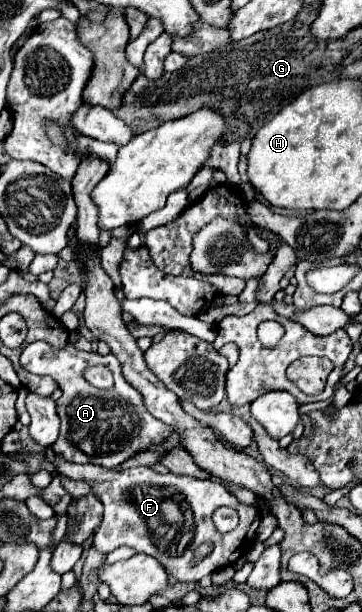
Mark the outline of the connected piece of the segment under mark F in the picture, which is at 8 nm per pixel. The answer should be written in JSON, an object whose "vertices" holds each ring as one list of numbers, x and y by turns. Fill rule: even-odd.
{"vertices":[[51,447,43,449,45,459,55,465,57,473,73,481,87,481,97,499,105,505,105,517,97,529,93,543,101,553,109,553,121,545,129,545,139,553,155,557,169,575,177,581,201,581,213,571,233,565,249,547,255,543,259,527,259,511,237,501,221,483,201,481,193,477,179,477,175,473,159,475,151,467,131,467,131,469,105,469,93,463,73,463,55,455],[217,507,233,507,239,513,239,525,229,533,219,533,213,525,213,513],[203,541,213,541,215,549,201,563,191,565,195,549]]}

